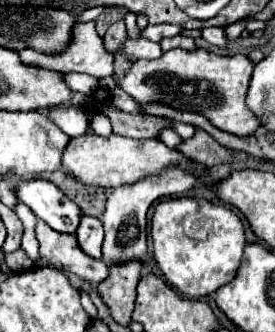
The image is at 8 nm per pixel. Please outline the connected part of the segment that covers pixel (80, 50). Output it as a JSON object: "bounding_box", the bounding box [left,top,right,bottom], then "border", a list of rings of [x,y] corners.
{"bounding_box":[19,22,113,78],"border":[[[95,22],[75,24],[73,40],[65,54],[47,56],[25,48],[19,52],[21,62],[27,66],[47,68],[55,72],[85,72],[95,78],[105,78],[113,74],[113,56],[103,48],[101,36],[95,32]]]}

